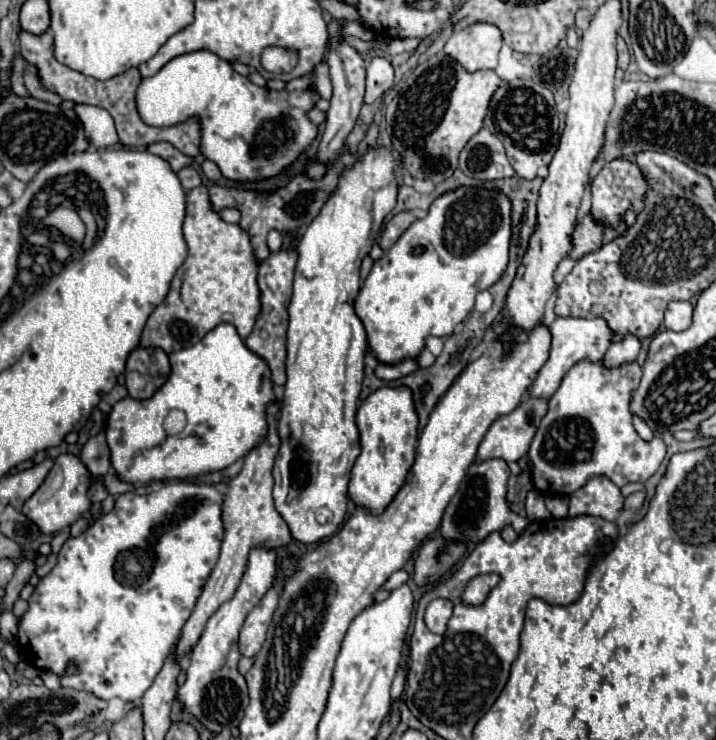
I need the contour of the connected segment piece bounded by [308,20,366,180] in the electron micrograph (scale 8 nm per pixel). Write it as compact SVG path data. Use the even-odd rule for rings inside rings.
M332 20L328 24L328 34L330 34L330 50L328 50L328 58L326 64L330 68L330 80L334 86L334 96L330 100L330 110L328 110L328 118L326 118L326 130L322 134L322 142L318 146L318 154L316 154L316 162L308 168L308 178L310 180L320 180L326 176L328 166L342 154L342 148L346 144L348 134L352 132L356 118L360 114L362 108L362 100L364 100L364 80L366 80L366 60L362 58L362 54L352 48L346 40L344 40L344 32L342 32L342 24L338 20Z

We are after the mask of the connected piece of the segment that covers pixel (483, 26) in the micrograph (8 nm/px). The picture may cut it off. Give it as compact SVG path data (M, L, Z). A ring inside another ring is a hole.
M476 22L464 30L454 30L444 50L466 70L484 70L498 66L502 34L494 24Z

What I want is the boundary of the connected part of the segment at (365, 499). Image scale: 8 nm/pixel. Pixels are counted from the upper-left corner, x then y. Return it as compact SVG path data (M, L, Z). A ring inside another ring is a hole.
M380 388L358 408L356 426L360 432L360 456L352 466L348 494L352 502L370 514L382 514L392 498L404 486L408 470L414 464L418 442L418 416L412 406L410 390Z

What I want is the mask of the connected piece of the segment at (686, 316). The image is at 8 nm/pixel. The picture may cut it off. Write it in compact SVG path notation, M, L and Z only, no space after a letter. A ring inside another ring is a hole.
M674 300L668 304L666 308L666 318L664 318L664 326L668 330L680 332L686 330L692 322L692 304L690 302L682 302L682 300Z

